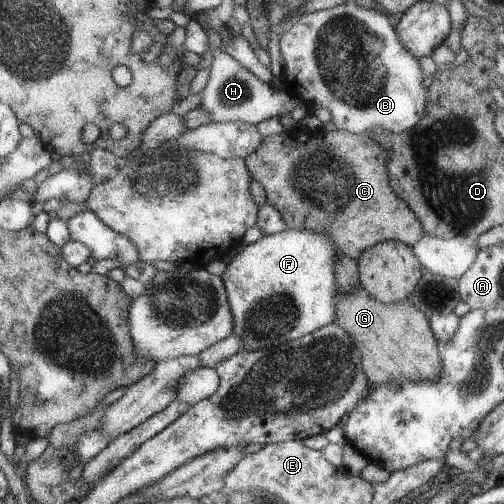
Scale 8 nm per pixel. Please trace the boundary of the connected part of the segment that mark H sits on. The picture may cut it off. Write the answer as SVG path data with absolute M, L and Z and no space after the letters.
M203 27L210 40L212 50L212 67L208 82L202 90L200 108L210 114L210 123L243 122L257 125L269 118L278 118L290 114L297 106L309 108L304 100L294 98L284 90L277 90L268 83L262 82L250 70L246 70L232 56L222 50L221 36L212 28Z

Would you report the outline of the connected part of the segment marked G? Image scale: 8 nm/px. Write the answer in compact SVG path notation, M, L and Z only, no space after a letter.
M358 284L354 293L338 292L336 312L338 314L336 314L335 323L340 324L340 328L344 328L352 336L354 346L361 354L362 372L366 375L371 386L384 382L392 384L398 380L424 382L424 380L440 380L442 378L444 368L442 368L443 364L440 360L440 352L438 352L438 340L430 328L426 315L412 303L406 300L384 304L370 296L366 289L362 288L362 284Z

